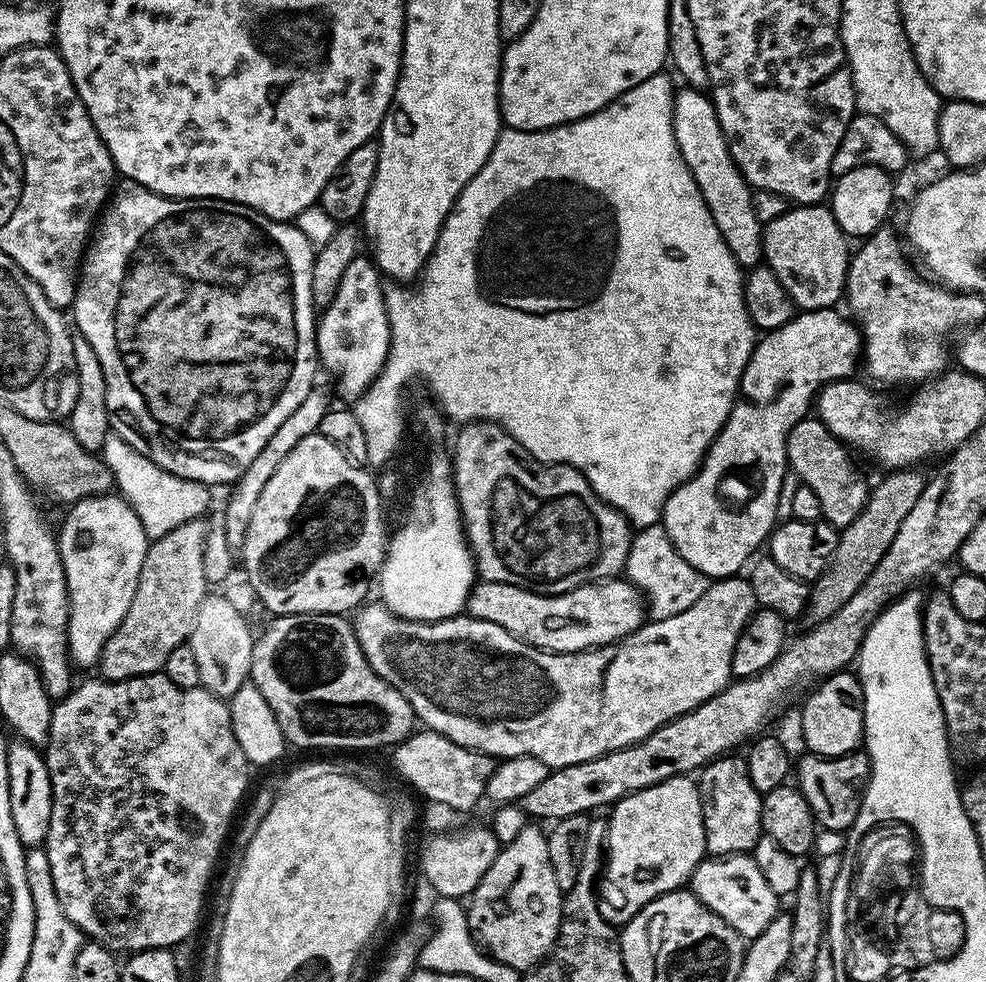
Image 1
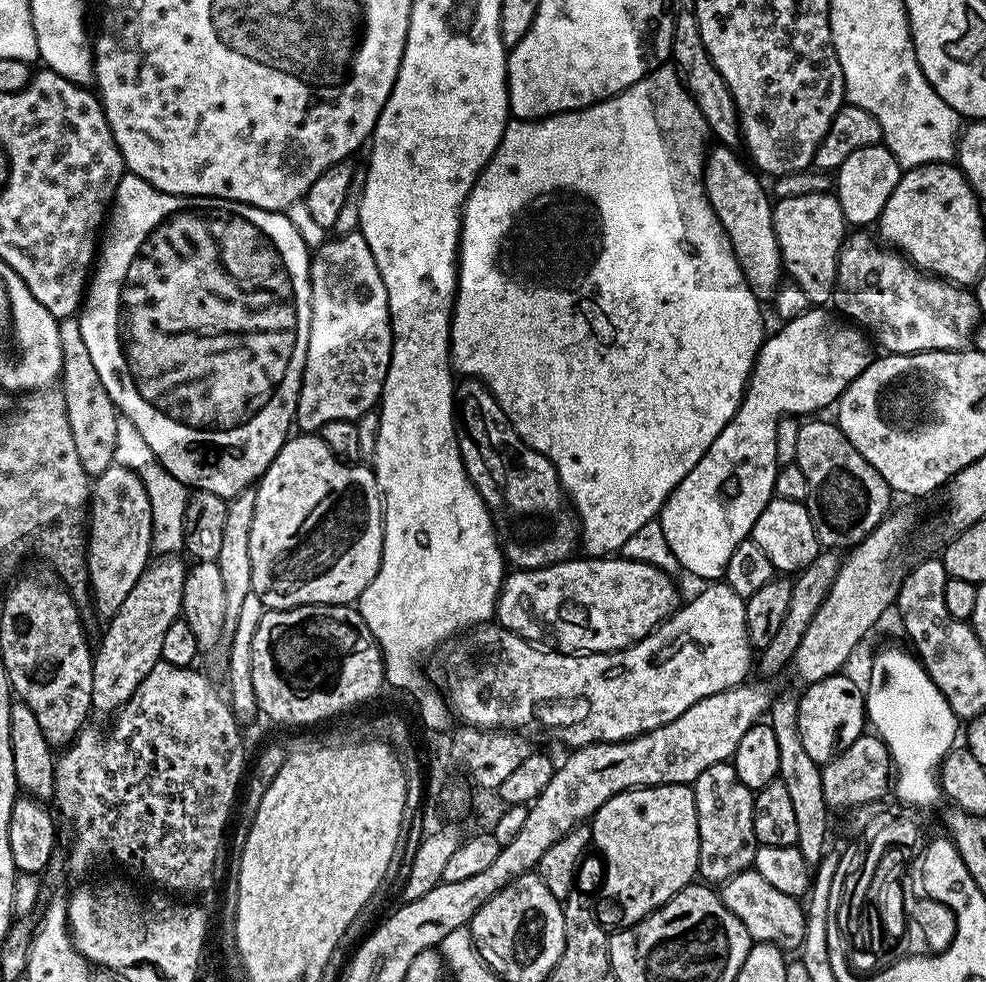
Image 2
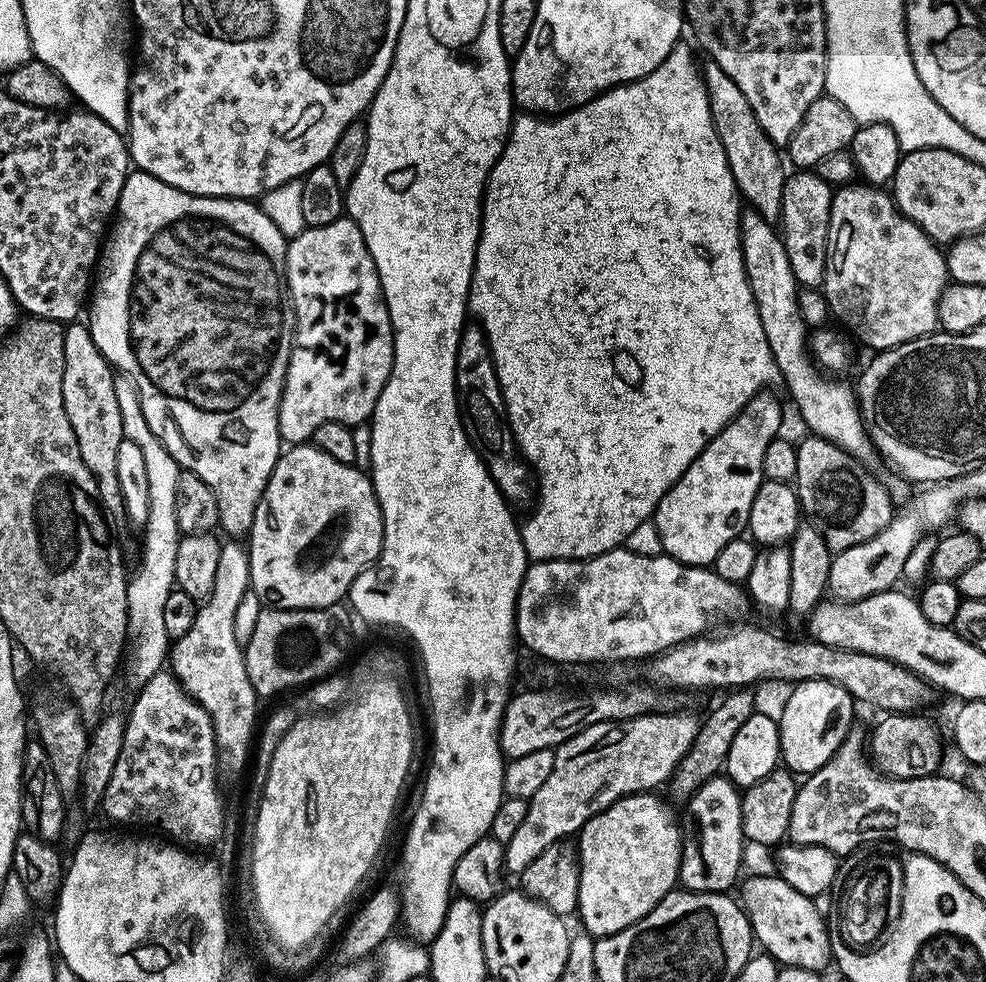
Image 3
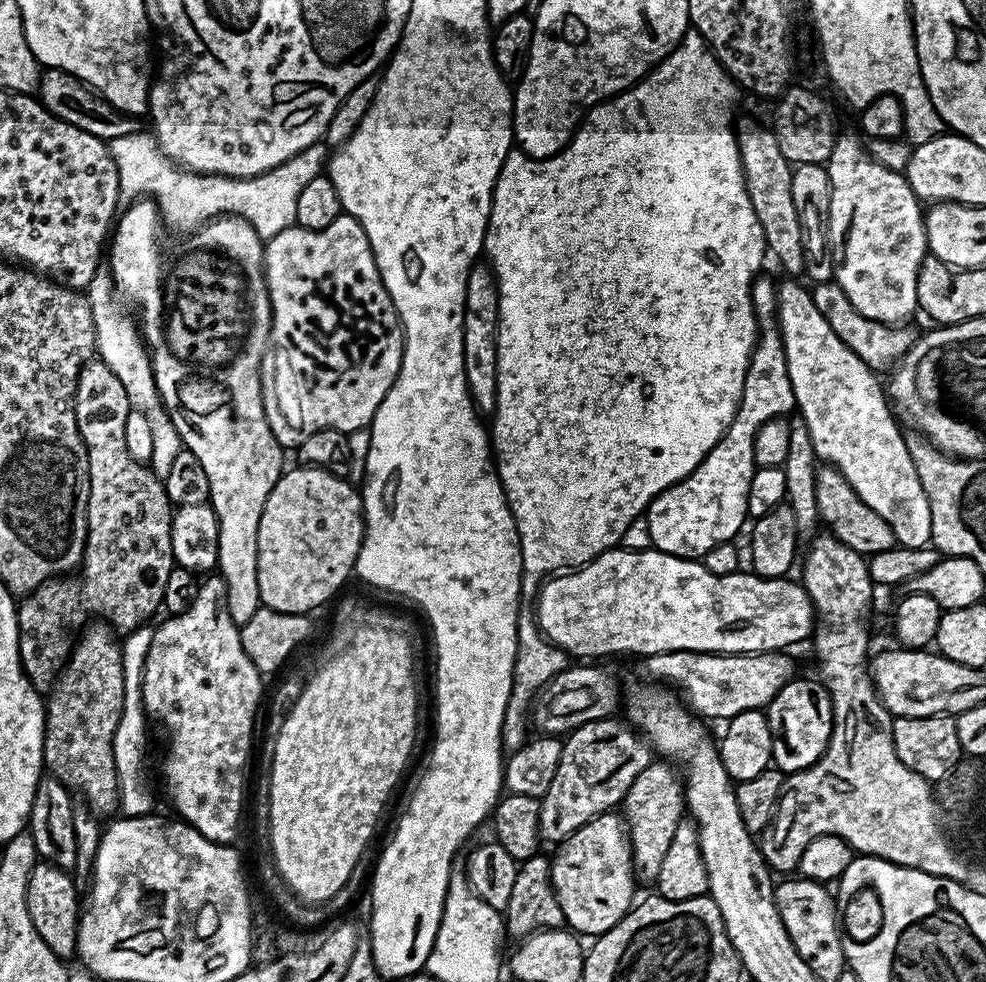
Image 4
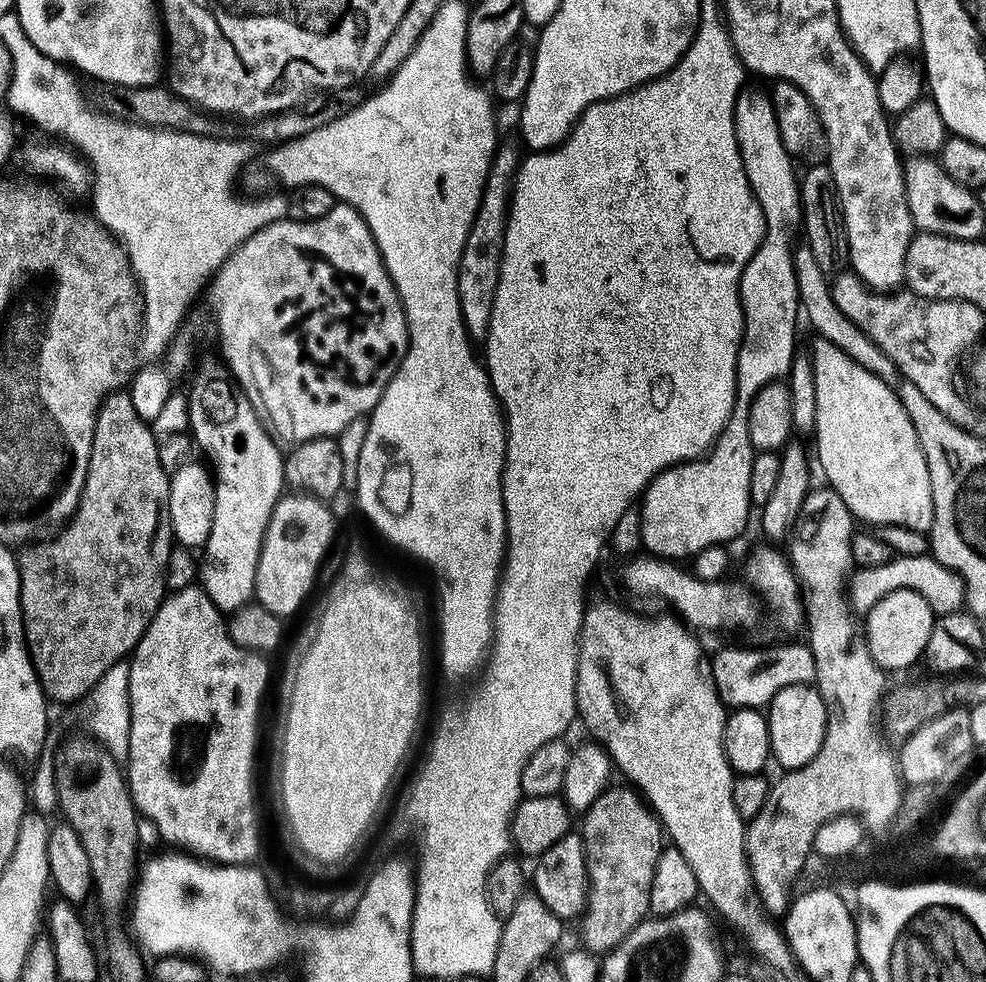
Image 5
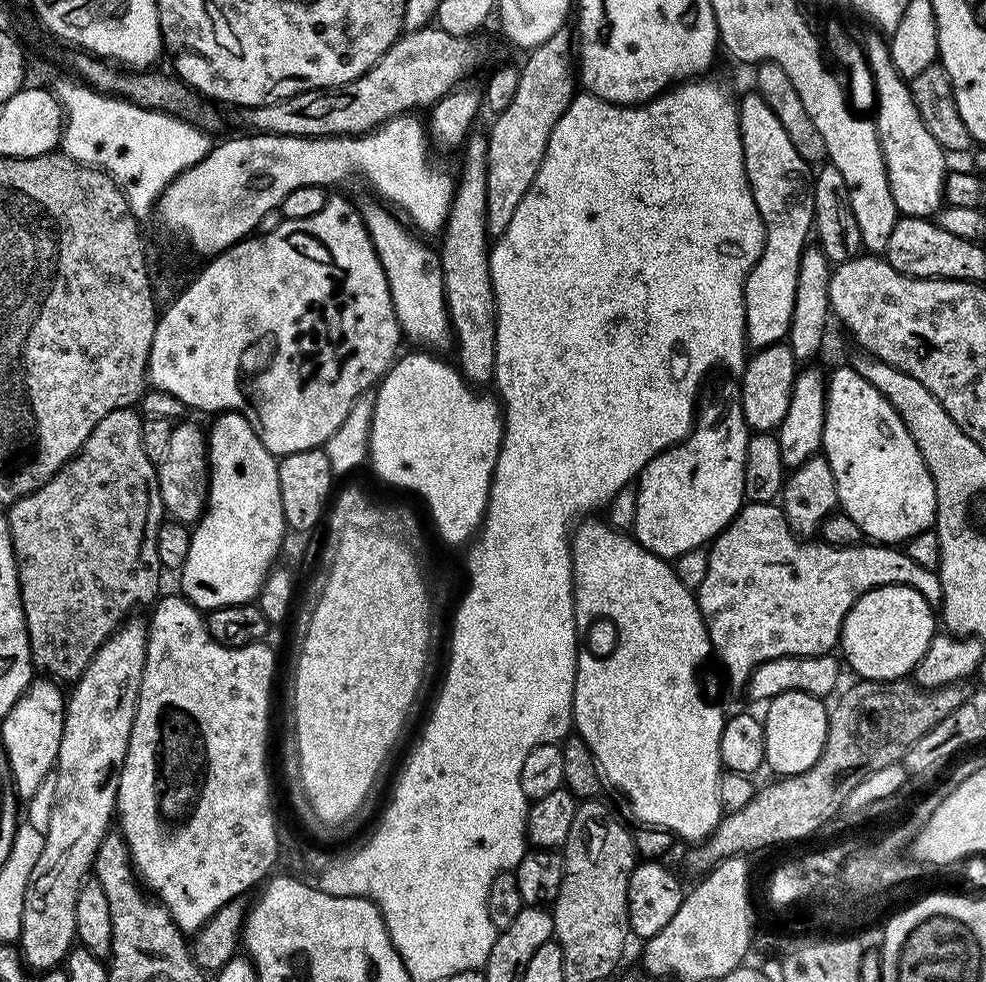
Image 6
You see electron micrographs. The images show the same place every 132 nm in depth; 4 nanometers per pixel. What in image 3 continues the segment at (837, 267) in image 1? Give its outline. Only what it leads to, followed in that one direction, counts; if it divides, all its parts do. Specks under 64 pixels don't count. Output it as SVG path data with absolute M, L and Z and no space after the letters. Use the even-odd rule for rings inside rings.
M796 170L785 179L784 189L782 190L782 210L780 211L779 223L784 224L782 227L782 239L786 246L786 258L790 258L790 270L794 270L794 278L800 288L820 288L824 283L824 275L828 269L828 230L830 226L830 206L832 205L832 194L834 191L833 185L828 184L826 181L817 176L815 171L812 170Z

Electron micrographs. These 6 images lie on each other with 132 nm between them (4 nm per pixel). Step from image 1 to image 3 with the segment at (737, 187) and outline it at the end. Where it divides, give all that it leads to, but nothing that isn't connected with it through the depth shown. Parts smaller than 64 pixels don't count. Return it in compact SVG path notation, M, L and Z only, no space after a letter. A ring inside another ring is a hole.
M748 210L741 215L740 244L744 248L746 274L779 379L788 383L788 392L800 407L800 416L809 433L834 442L861 462L868 462L874 456L872 438L864 429L864 419L860 417L860 405L853 385L843 384L840 381L842 379L829 378L818 371L810 351L810 332L798 310L800 293L794 270L790 270L790 258L786 258L786 246L781 233L772 228L775 228L773 221L762 218L756 212Z

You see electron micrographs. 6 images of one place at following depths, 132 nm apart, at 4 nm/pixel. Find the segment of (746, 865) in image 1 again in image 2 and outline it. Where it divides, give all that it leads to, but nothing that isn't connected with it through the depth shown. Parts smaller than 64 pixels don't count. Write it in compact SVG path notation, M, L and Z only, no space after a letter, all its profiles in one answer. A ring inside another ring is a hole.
M754 870L729 875L724 882L724 888L719 889L720 901L740 919L742 926L746 926L753 941L779 945L784 950L801 947L804 940L805 909L797 897L774 890L762 878L762 874Z

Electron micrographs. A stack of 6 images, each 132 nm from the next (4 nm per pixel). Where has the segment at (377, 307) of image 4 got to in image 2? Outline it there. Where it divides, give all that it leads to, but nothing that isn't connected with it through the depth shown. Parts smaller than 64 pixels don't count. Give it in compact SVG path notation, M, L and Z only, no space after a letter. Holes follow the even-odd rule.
M359 230L325 239L324 245L315 249L310 260L310 286L310 338L294 421L295 427L304 434L319 433L326 422L359 421L360 417L373 411L377 407L380 392L384 389L392 353L392 319L388 313L386 286L382 282L382 274L378 274L378 262L374 262L374 254L370 254L370 246L366 246L366 238Z

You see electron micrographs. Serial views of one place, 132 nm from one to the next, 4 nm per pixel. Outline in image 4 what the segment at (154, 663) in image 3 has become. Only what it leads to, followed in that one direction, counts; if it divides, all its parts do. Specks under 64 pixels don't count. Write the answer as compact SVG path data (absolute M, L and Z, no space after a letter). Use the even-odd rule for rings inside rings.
M101 266L94 274L94 278L88 283L86 289L88 305L94 318L96 327L96 352L99 359L104 361L114 374L118 374L118 382L126 386L128 401L131 402L133 409L140 412L150 422L150 435L154 438L154 454L150 461L150 467L157 476L163 477L170 474L170 465L174 458L182 450L180 443L180 433L174 430L172 419L168 416L159 396L156 395L156 383L152 373L152 357L142 339L142 333L128 316L123 316L118 309L112 305L112 296L114 297L114 285L112 283L112 274L107 267ZM151 627L137 628L135 632L127 633L123 637L120 650L126 694L122 706L122 718L118 718L118 730L114 730L114 770L118 774L118 786L120 787L119 811L124 816L150 816L154 812L152 796L144 789L144 782L140 778L144 758L145 731L148 724L150 725L149 717L144 710L142 678L144 677L144 663L146 662L146 654L150 650L152 634L153 629Z

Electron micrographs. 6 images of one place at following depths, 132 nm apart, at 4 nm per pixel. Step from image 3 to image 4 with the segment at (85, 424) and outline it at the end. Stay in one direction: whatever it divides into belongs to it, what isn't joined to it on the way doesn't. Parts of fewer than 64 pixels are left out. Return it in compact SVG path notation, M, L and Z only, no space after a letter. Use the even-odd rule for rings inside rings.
M93 358L85 364L76 383L76 404L72 407L78 422L82 442L88 446L90 466L90 498L88 499L88 537L84 547L84 558L80 561L78 575L53 578L19 601L16 620L20 624L20 661L24 673L36 687L37 692L52 691L56 677L72 654L74 632L80 630L93 618L112 625L117 633L135 632L145 627L148 619L161 611L166 582L174 567L172 558L172 513L174 505L169 500L164 482L147 463L138 462L126 450L126 418L133 411L126 386L118 382L118 374L110 370L104 361Z

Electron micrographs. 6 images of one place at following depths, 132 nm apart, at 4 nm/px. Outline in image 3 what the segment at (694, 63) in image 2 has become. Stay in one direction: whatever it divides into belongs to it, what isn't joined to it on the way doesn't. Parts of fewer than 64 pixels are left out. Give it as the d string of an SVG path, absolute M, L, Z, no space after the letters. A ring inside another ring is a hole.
M705 59L702 64L702 75L708 95L712 125L722 142L722 150L726 150L726 162L732 171L737 193L751 211L767 220L779 221L782 210L782 190L786 179L785 161L782 159L781 149L772 144L770 138L766 138L762 126L758 126L758 118L754 118L754 110L750 110L750 102L746 102L746 94L738 90L734 78L730 78L726 70L722 70L722 66Z

